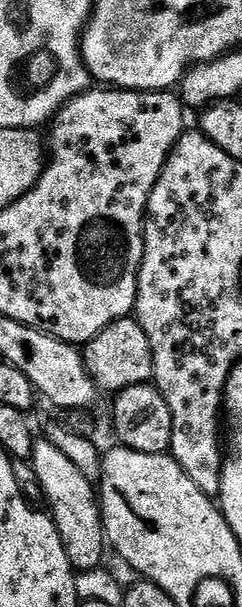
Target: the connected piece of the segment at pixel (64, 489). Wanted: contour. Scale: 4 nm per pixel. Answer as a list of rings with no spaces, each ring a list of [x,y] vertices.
[[[47,437],[37,438],[32,458],[30,460],[32,471],[36,474],[36,479],[40,482],[40,487],[44,490],[46,498],[52,502],[50,514],[52,522],[56,524],[58,533],[62,537],[62,545],[70,557],[73,568],[77,572],[92,571],[95,567],[101,566],[105,561],[104,547],[106,551],[106,536],[104,533],[104,516],[100,510],[100,500],[97,488],[93,480],[87,479]]]

